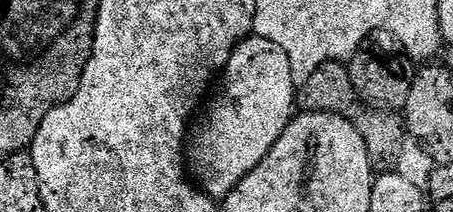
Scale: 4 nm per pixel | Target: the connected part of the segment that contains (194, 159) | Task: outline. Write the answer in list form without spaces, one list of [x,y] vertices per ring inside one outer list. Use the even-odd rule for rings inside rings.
[[[251,36],[248,39],[248,42],[240,41],[231,53],[225,53],[223,62],[217,64],[221,70],[217,78],[217,84],[220,84],[219,94],[212,100],[197,132],[192,133],[187,146],[187,164],[190,171],[192,168],[205,185],[217,186],[221,190],[233,186],[267,155],[268,148],[294,117],[297,108],[294,96],[287,90],[292,73],[288,56],[263,38]],[[276,115],[277,124],[271,121]]]

